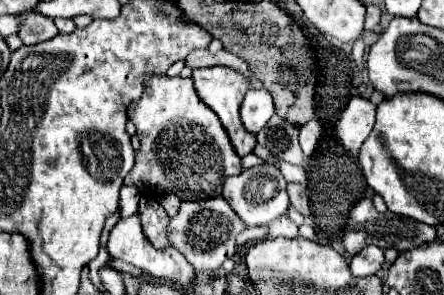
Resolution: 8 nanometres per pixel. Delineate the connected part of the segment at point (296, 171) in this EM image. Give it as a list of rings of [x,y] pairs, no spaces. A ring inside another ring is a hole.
[[[279,162],[279,170],[281,170],[281,174],[285,176],[287,182],[299,182],[299,184],[307,186],[307,174],[305,174],[303,166],[293,166],[293,164],[287,164],[287,162]]]

